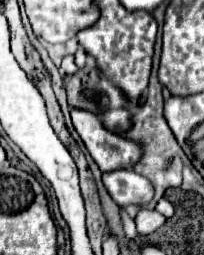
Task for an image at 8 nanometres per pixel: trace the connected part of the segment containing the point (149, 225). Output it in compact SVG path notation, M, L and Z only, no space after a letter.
M142 208L136 216L136 228L142 236L148 236L148 234L156 232L156 228L160 228L164 222L166 222L166 218L160 212L148 210L148 208Z

